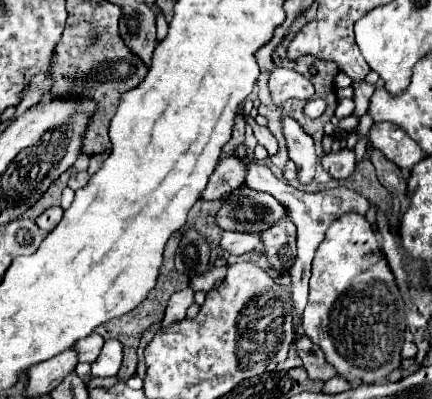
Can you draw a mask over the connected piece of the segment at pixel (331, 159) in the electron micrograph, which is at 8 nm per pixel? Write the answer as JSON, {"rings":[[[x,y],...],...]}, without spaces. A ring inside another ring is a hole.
{"rings":[[[342,148],[342,150],[338,150],[338,152],[326,154],[326,156],[322,158],[322,166],[324,166],[324,170],[326,170],[332,178],[344,180],[344,178],[348,178],[348,176],[354,172],[354,168],[356,168],[356,156],[354,156],[352,150]]]}

